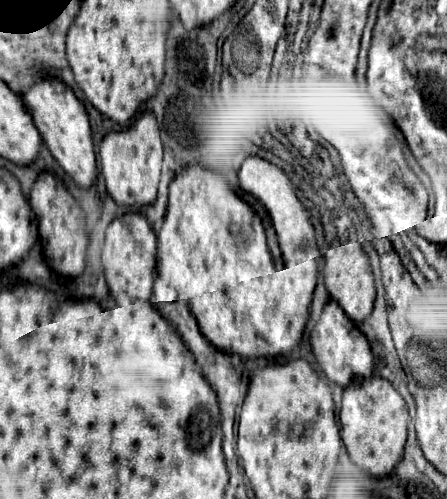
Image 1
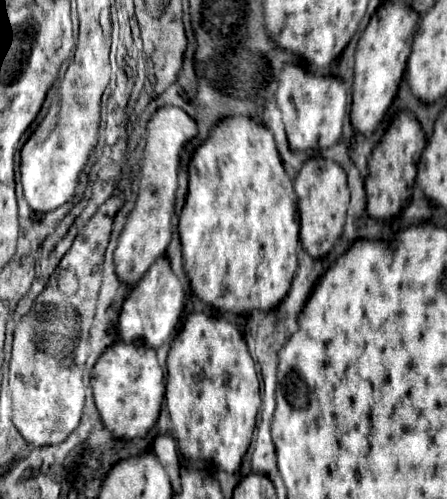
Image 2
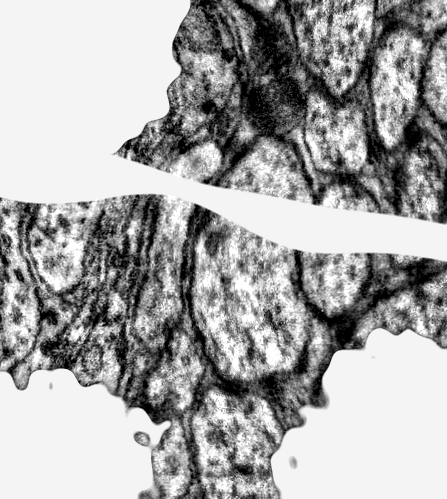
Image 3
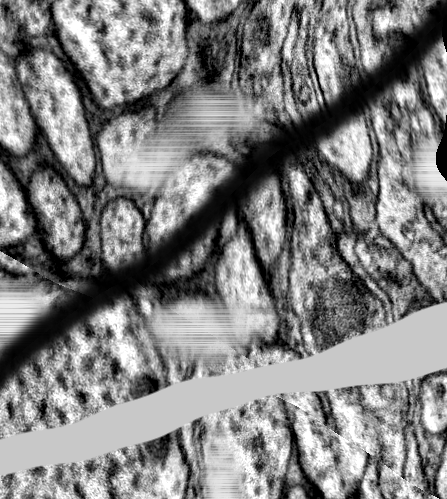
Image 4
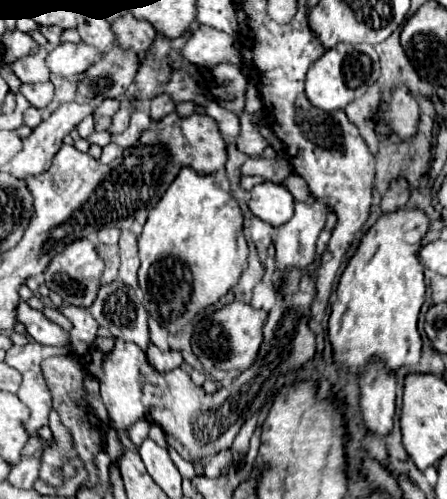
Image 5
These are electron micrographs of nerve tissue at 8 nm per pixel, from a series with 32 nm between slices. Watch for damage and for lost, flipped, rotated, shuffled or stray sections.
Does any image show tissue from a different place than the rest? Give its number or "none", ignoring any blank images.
5

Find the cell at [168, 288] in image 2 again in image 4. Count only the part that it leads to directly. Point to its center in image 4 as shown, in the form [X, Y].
[247, 302]

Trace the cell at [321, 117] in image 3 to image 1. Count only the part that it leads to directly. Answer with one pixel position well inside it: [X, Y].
[130, 161]

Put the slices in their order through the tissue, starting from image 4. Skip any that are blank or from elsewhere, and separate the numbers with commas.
4, 2, 1, 3

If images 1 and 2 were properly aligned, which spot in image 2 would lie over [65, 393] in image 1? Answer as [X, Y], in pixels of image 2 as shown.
[409, 345]

